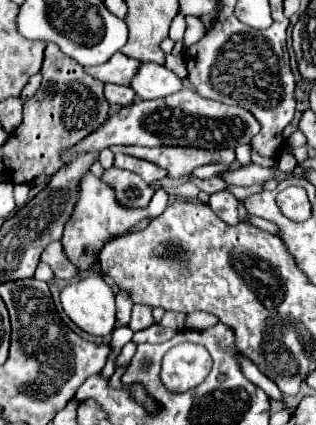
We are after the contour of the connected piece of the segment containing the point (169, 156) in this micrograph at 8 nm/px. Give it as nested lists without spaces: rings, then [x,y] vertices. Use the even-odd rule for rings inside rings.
[[[113,146],[113,152],[123,152],[141,160],[149,160],[159,168],[167,170],[167,178],[183,178],[191,176],[191,172],[199,166],[223,162],[227,166],[233,164],[233,150],[203,150],[203,148],[181,148],[181,146],[165,146],[165,148],[145,148],[145,146]]]

